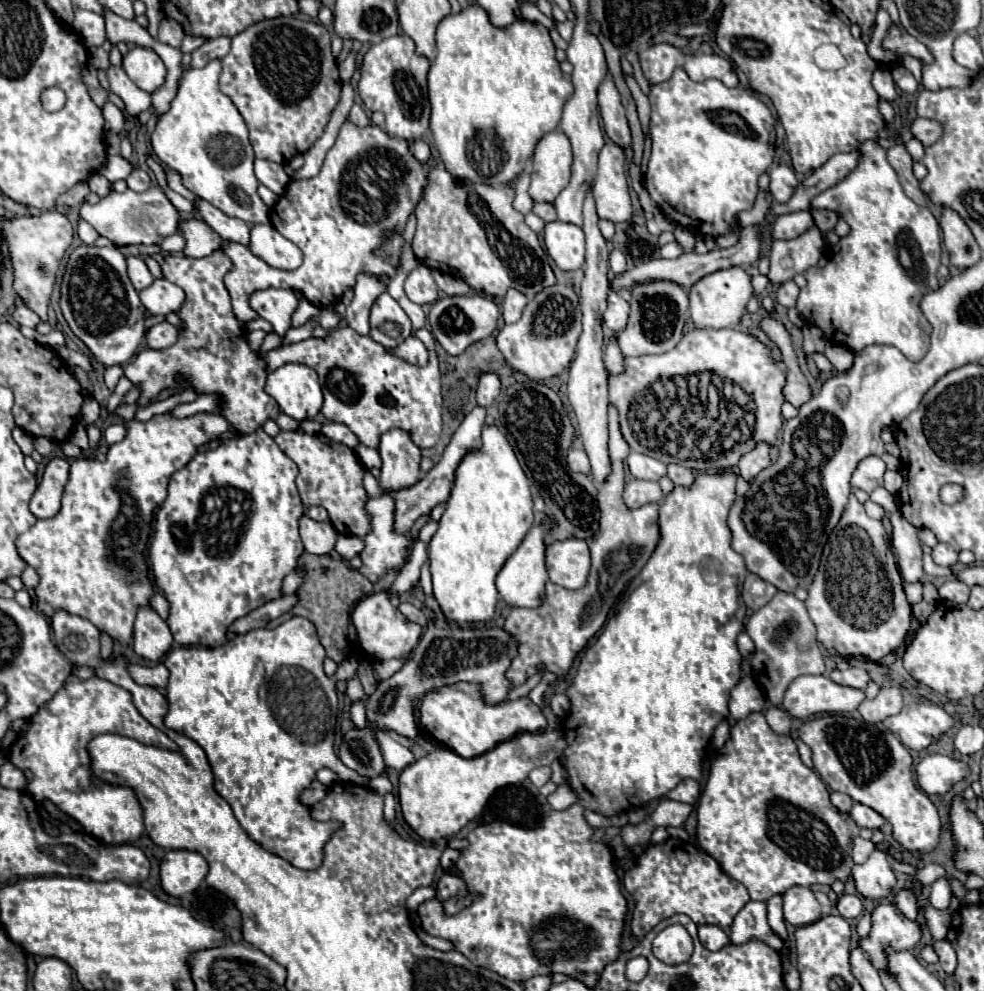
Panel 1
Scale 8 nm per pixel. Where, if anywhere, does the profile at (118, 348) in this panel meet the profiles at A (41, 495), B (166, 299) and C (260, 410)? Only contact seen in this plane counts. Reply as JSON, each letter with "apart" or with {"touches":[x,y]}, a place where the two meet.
{"A":"apart","B":{"touches":[142,303]},"C":{"touches":[132,358]}}

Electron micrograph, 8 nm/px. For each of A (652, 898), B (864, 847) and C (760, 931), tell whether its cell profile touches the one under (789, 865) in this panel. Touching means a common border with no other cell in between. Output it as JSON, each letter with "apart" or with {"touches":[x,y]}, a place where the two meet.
{"A":{"touches":[726,873]},"B":{"touches":[850,849]},"C":{"touches":[757,900]}}

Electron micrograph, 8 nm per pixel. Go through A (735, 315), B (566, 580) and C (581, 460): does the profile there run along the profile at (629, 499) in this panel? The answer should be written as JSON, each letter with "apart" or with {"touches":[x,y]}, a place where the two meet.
{"A":"apart","B":"apart","C":"apart"}

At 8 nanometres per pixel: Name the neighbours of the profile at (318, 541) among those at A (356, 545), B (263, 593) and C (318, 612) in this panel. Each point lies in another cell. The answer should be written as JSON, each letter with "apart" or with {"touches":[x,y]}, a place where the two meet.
{"A":{"touches":[335,543]},"B":{"touches":[298,532]},"C":{"touches":[318,554]}}

